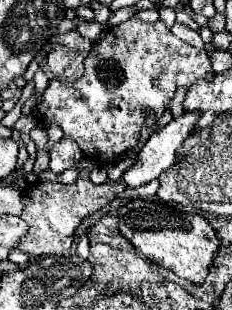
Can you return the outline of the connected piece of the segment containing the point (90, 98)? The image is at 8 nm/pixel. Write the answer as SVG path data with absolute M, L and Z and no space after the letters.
M132 16L120 26L108 28L104 38L92 44L80 80L72 84L50 80L38 102L38 122L60 126L66 136L78 142L86 158L112 162L138 144L144 126L160 120L176 88L214 76L206 50L178 40L162 20L148 24Z

